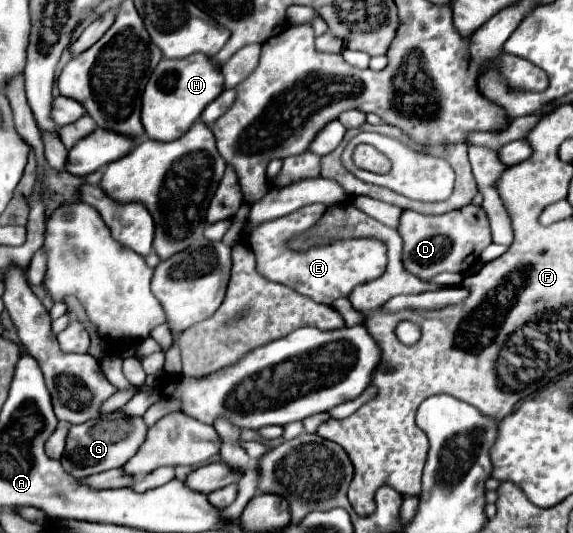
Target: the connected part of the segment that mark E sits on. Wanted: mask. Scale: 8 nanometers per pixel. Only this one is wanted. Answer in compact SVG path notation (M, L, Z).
M310 204L288 216L268 220L260 226L248 226L244 220L240 242L256 254L256 270L278 284L286 284L314 302L332 306L338 298L348 298L358 284L380 278L386 270L386 246L378 238L336 238L332 242L316 242L306 250L292 250L290 240L306 234L326 214L328 206Z

